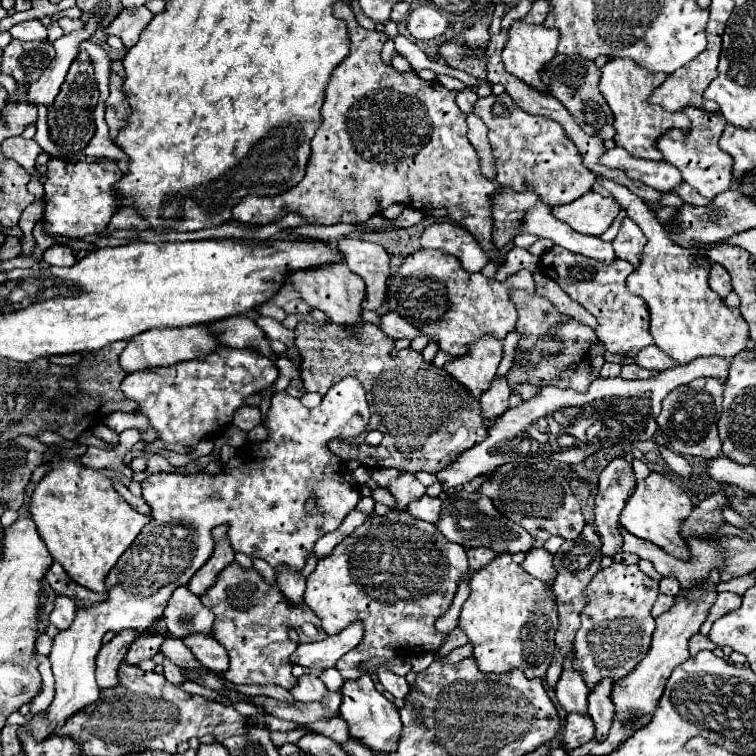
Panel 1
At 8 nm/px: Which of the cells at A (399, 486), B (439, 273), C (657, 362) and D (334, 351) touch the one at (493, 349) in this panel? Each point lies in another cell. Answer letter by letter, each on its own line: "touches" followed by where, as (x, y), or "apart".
A: apart
B: touches (476, 341)
C: apart
D: touches (460, 383)

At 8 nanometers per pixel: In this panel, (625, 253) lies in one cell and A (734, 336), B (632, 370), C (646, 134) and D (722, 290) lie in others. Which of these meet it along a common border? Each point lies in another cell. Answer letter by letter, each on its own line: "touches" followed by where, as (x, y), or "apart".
A: touches (643, 235)
B: apart
C: apart
D: apart

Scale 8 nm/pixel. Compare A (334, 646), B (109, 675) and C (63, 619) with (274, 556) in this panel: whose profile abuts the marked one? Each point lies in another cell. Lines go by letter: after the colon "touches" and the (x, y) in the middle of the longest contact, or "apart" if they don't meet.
A: apart
B: touches (94, 669)
C: touches (71, 622)

